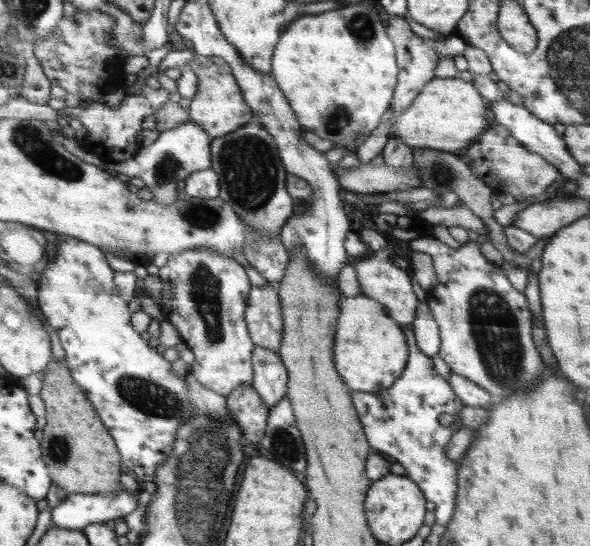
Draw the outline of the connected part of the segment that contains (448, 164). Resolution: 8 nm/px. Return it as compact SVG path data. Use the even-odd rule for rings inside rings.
M413 148L412 149L414 164L417 166L417 178L421 180L421 187L433 190L439 197L443 194L457 194L459 204L469 207L475 215L479 216L483 223L487 225L487 233L489 240L503 255L503 260L516 263L523 269L529 269L534 259L540 259L543 249L552 236L538 239L531 248L524 254L517 254L517 251L510 248L505 238L505 226L499 224L495 217L493 207L491 207L491 189L482 181L475 177L468 164L461 159L461 155L450 153L449 151L437 150L435 148Z

